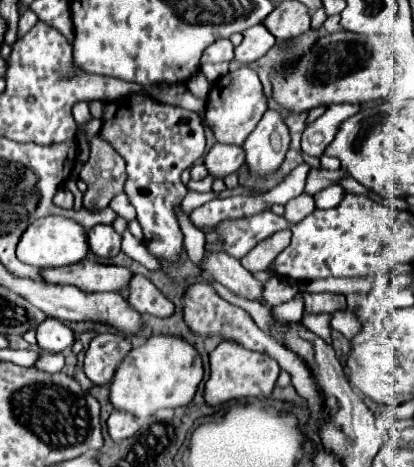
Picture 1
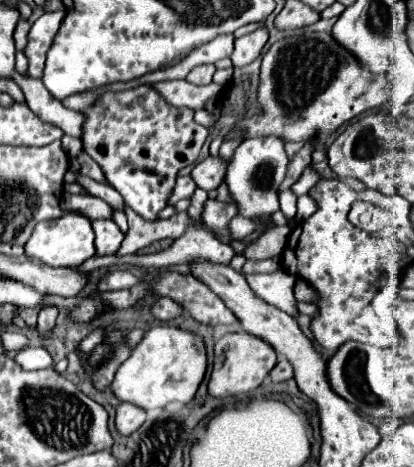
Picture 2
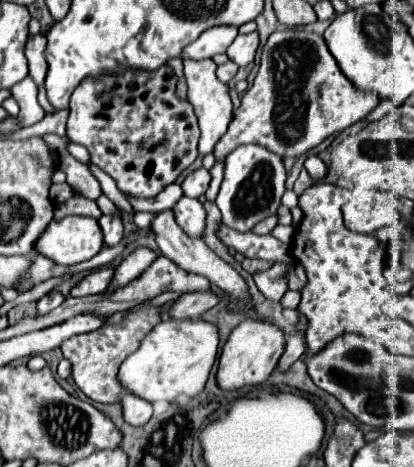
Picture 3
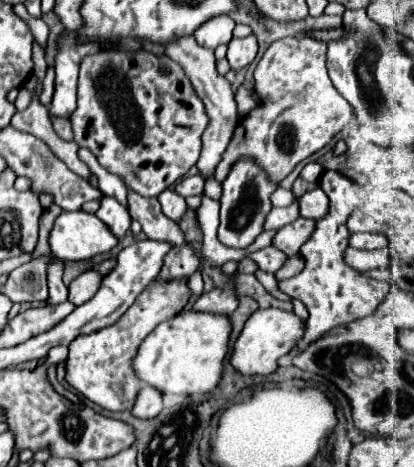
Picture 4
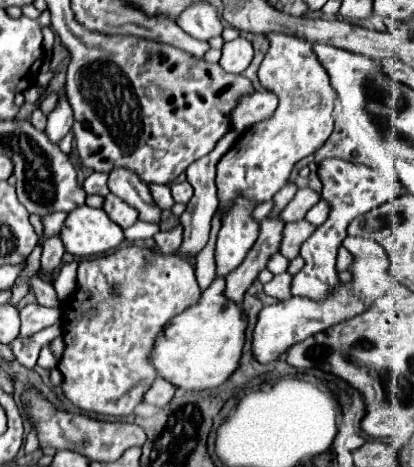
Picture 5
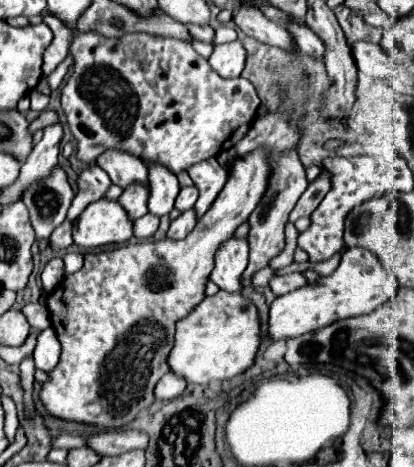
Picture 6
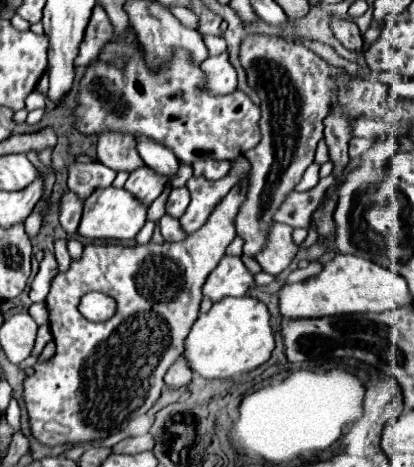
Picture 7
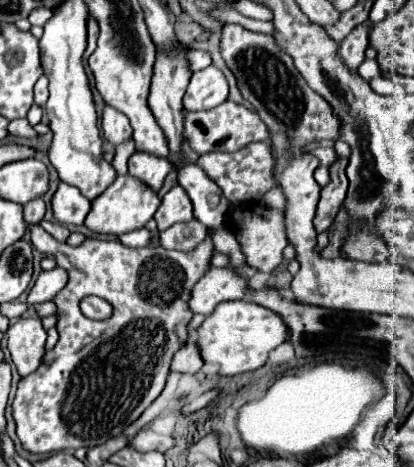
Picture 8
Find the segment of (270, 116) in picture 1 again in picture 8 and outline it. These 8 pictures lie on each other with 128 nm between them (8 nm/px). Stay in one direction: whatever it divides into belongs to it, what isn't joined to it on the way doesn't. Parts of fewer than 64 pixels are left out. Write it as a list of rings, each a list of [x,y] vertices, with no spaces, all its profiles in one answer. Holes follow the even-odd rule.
[[[214,268],[204,274],[204,278],[194,286],[190,296],[190,310],[194,314],[210,316],[216,304],[226,300],[246,298],[248,280],[232,272],[232,268]]]

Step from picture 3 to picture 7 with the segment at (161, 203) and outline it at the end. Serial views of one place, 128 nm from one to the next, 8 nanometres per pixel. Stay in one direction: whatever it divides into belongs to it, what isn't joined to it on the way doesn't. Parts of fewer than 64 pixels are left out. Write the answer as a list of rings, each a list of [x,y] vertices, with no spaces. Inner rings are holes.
[[[78,164],[68,166],[68,188],[86,200],[96,188],[106,188],[116,178],[116,172],[104,164]]]

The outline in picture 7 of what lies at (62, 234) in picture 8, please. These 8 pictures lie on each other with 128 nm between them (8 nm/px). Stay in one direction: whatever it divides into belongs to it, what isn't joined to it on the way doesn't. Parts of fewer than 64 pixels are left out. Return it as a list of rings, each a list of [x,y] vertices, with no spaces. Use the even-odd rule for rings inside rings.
[[[57,239],[54,243],[54,254],[58,262],[59,273],[65,272],[68,270],[72,259],[67,250],[67,240],[66,239]]]

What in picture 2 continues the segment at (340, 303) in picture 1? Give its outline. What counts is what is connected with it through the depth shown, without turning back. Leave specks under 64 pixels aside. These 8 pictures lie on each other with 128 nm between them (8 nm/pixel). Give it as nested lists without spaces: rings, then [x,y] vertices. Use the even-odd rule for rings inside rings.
[[[302,278],[294,286],[294,296],[296,296],[298,302],[314,302],[314,300],[318,300],[318,292],[310,286],[310,282],[306,282]]]

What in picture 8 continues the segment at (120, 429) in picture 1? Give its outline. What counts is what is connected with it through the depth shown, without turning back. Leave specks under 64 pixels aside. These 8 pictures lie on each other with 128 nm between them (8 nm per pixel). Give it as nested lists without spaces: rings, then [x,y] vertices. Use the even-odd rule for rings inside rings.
[[[190,338],[190,340],[180,348],[180,352],[174,354],[172,370],[196,374],[196,372],[202,368],[202,364],[204,364],[204,362],[202,362],[202,356],[200,356],[200,348],[198,348],[196,340]]]

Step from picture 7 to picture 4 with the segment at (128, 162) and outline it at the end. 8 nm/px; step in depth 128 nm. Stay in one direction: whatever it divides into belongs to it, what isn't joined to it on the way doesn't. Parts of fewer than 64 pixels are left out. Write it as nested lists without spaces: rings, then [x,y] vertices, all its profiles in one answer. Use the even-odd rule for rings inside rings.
[[[128,188],[128,212],[134,220],[138,220],[142,224],[142,230],[148,238],[152,240],[168,240],[168,244],[172,246],[180,246],[184,244],[184,234],[180,232],[178,224],[174,220],[168,220],[168,216],[164,216],[160,202],[156,198],[144,198],[138,196],[136,192],[132,192]]]

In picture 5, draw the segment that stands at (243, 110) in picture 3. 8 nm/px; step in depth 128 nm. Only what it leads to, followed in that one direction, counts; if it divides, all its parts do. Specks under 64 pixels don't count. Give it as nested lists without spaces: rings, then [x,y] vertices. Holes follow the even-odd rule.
[[[268,32],[268,54],[258,70],[262,86],[276,92],[280,104],[270,120],[248,130],[230,152],[218,162],[216,186],[220,198],[220,220],[234,206],[236,198],[248,198],[254,206],[272,200],[288,182],[294,164],[316,152],[334,128],[334,88],[322,64],[312,56],[312,46],[296,36]]]

